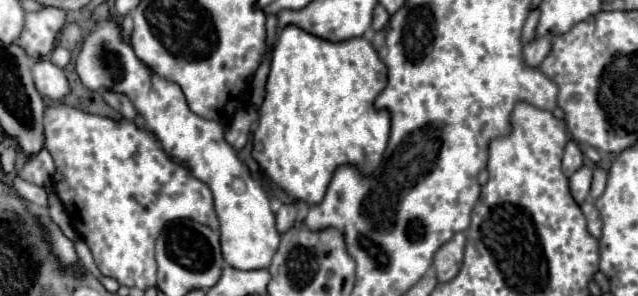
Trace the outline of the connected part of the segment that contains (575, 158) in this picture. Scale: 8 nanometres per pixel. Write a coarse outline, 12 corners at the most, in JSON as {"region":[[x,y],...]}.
{"region":[[574,140],[566,144],[562,170],[570,178],[584,162]]}

